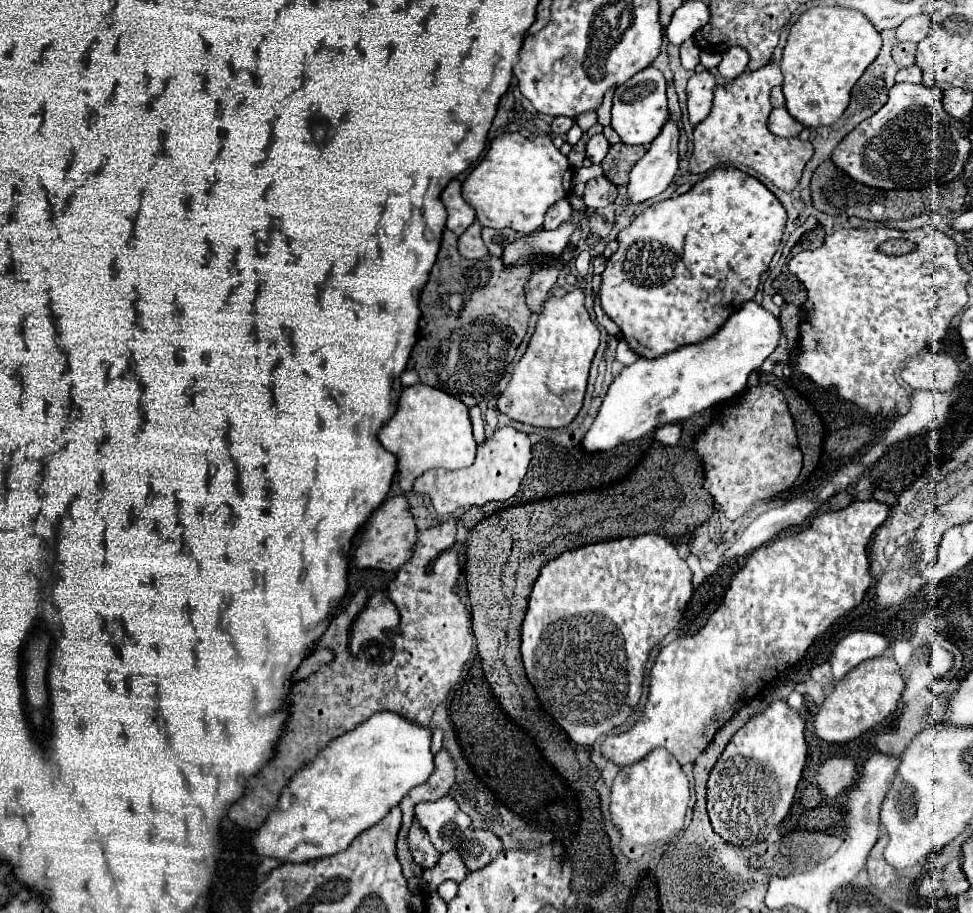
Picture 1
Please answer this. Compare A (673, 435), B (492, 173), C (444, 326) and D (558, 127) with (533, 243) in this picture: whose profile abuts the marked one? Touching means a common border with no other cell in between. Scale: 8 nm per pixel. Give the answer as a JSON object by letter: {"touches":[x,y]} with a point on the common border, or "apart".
{"A":"apart","B":{"touches":[530,232]},"C":{"touches":[511,265]},"D":"apart"}

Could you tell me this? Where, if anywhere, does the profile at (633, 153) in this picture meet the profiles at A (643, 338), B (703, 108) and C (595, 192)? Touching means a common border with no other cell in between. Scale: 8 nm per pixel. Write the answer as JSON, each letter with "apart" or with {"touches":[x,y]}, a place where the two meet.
{"A":"apart","B":"apart","C":{"touches":[610,179]}}

